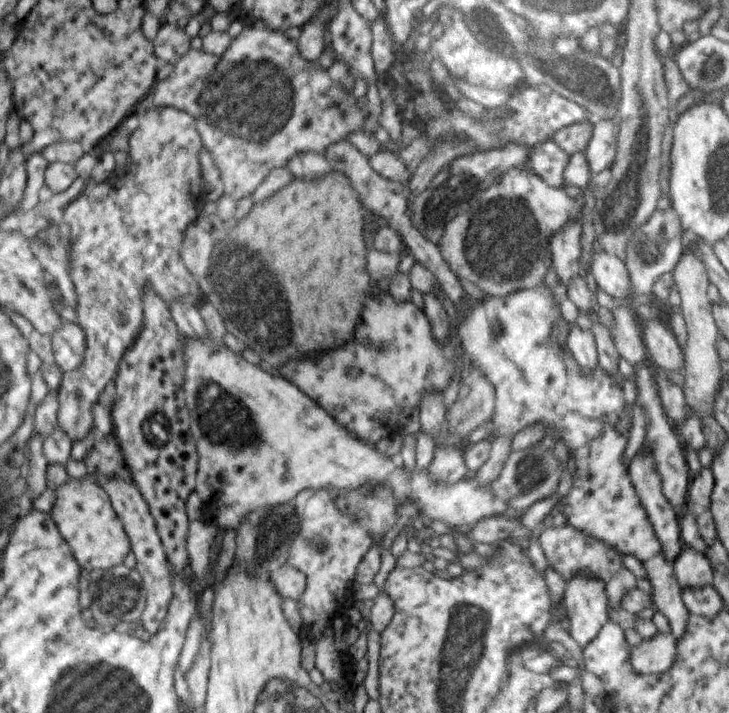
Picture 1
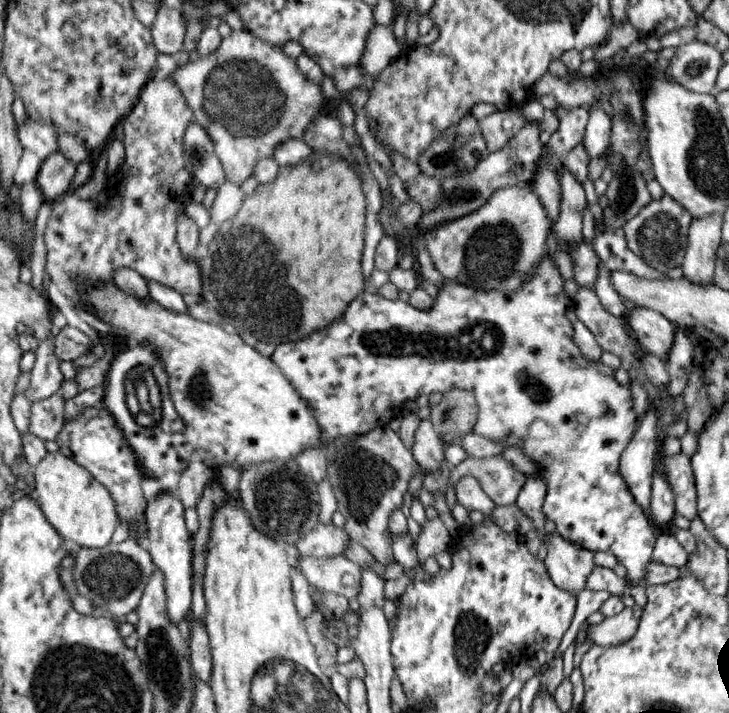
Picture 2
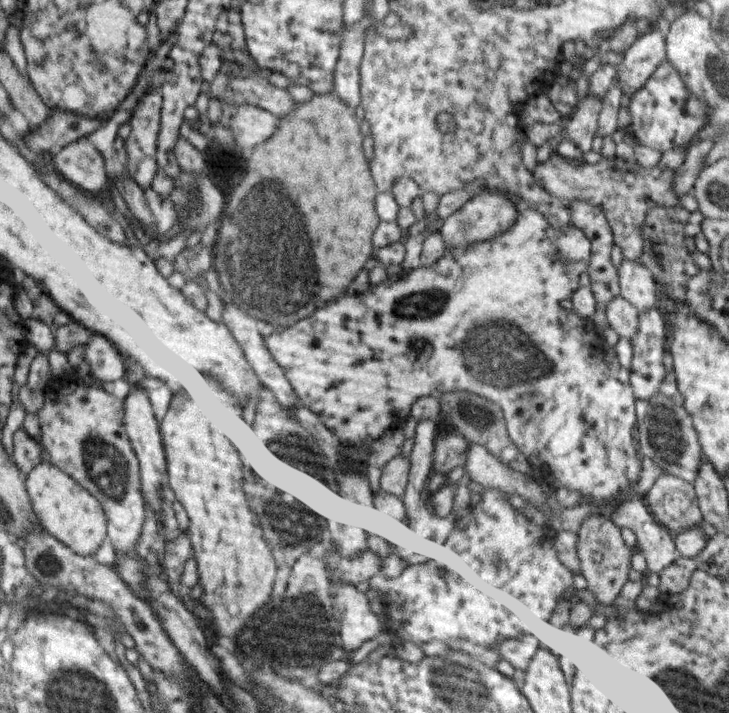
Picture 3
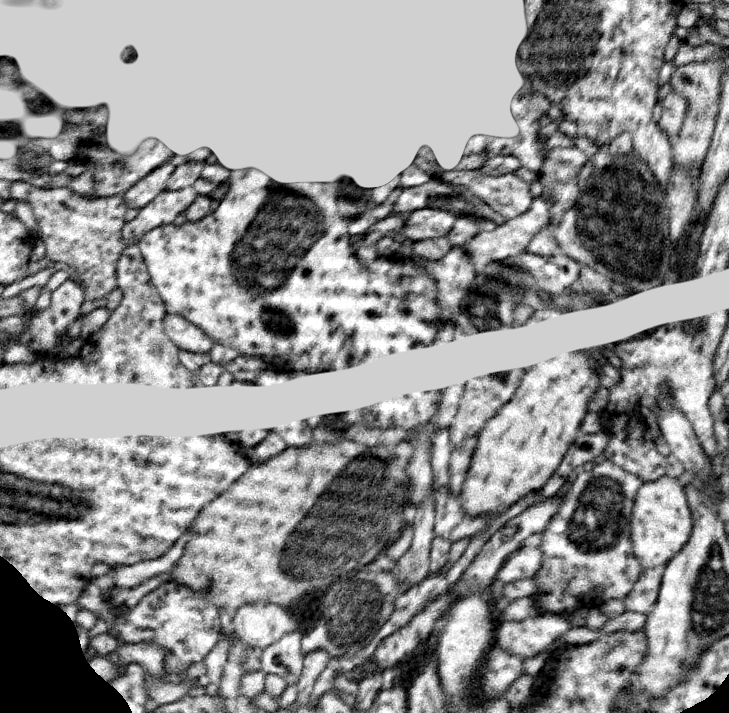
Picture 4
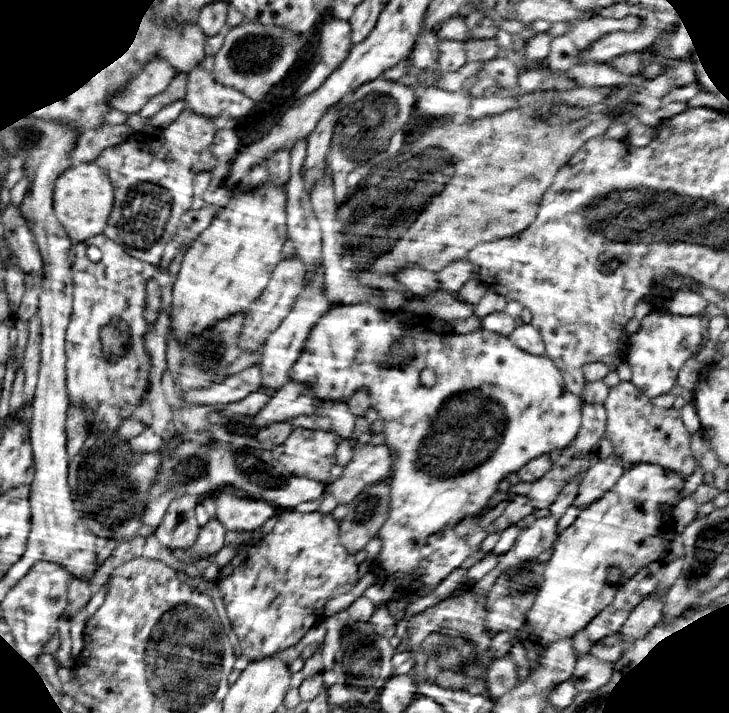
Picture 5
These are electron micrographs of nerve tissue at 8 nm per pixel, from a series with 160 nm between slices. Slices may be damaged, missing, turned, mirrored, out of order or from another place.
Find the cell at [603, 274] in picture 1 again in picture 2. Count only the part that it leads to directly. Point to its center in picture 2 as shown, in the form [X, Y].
[684, 303]

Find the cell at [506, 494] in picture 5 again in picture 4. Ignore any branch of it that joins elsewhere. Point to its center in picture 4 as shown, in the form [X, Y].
[169, 205]

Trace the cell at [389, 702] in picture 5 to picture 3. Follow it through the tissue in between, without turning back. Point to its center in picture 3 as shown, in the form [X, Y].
[673, 501]

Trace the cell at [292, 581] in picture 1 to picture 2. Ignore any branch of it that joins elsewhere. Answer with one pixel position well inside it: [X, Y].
[337, 576]

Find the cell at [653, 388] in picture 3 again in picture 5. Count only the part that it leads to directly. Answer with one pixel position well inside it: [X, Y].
[539, 536]

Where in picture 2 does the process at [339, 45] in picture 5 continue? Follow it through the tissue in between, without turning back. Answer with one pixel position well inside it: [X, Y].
[56, 178]

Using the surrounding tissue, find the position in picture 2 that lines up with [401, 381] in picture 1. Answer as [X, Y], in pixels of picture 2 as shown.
[393, 372]

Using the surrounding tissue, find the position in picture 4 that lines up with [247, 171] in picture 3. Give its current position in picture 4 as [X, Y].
[302, 590]

